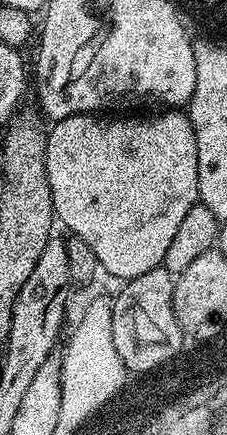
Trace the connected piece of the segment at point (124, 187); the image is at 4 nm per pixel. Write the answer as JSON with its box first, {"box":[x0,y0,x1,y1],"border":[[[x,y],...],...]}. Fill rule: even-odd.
{"box":[47,108,199,268],"border":[[[167,108],[162,112],[155,112],[152,118],[111,118],[115,116],[96,116],[90,114],[74,114],[68,118],[58,119],[55,127],[47,130],[47,175],[49,176],[49,192],[53,196],[53,208],[55,217],[68,231],[68,235],[85,240],[89,248],[97,256],[100,267],[107,266],[139,266],[135,268],[150,268],[162,266],[165,260],[165,252],[169,252],[169,243],[181,220],[185,220],[189,208],[193,208],[199,202],[198,194],[198,170],[197,170],[197,138],[194,136],[193,124],[186,113],[175,108]]]}

